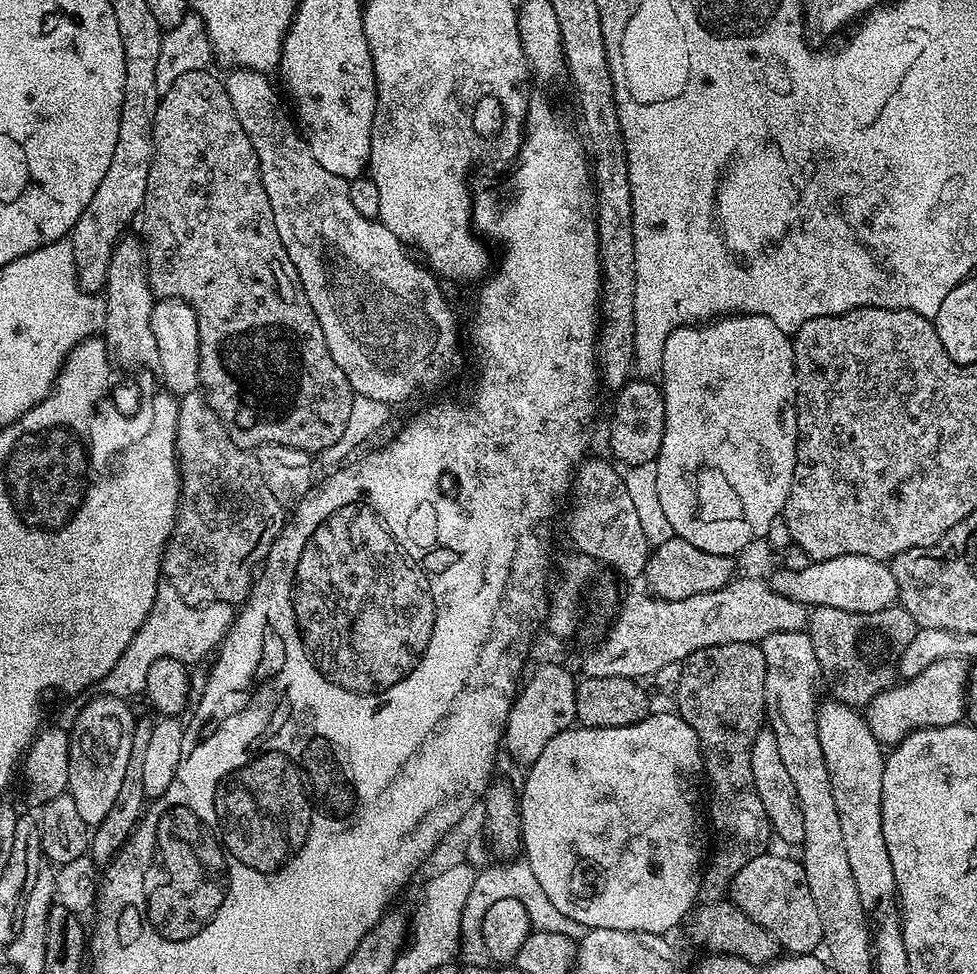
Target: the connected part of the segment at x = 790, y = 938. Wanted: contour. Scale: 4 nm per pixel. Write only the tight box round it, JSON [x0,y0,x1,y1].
[730,854,824,954]

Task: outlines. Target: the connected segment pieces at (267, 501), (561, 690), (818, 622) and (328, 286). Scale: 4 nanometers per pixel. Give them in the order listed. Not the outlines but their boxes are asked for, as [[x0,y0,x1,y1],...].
[[163,391,285,607],[512,664,577,766],[806,606,917,706],[223,68,460,404]]

